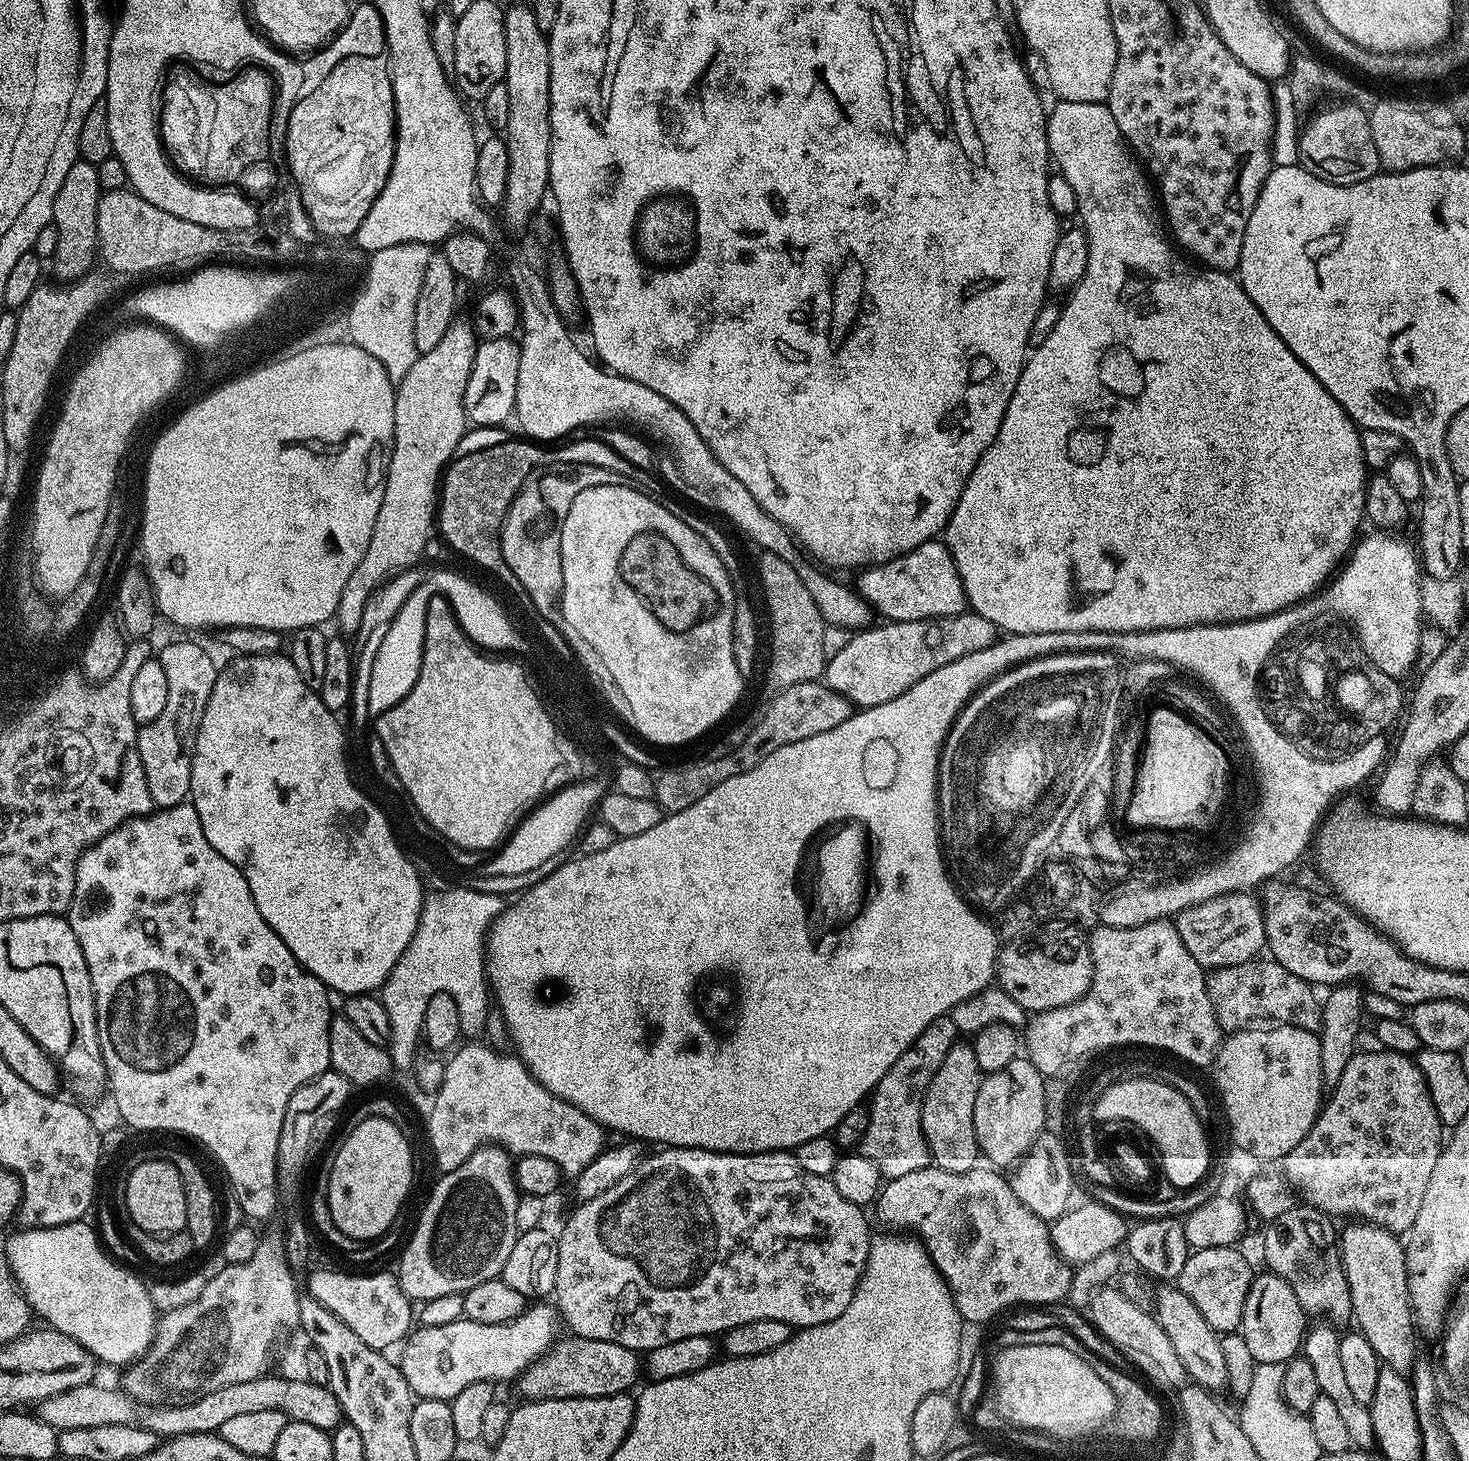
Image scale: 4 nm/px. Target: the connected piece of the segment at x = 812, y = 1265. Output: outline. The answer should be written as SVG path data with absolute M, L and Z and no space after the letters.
M661 1147L645 1155L644 1159L622 1182L614 1182L610 1190L602 1190L598 1198L577 1203L568 1216L564 1229L558 1232L558 1278L554 1304L559 1315L568 1323L568 1332L582 1338L602 1342L618 1342L618 1346L633 1348L637 1354L647 1354L666 1342L695 1336L719 1337L734 1326L755 1322L761 1318L775 1318L786 1322L793 1330L813 1328L838 1318L850 1306L856 1288L864 1277L868 1255L872 1249L874 1232L868 1229L865 1209L854 1202L846 1202L838 1194L834 1182L827 1176L809 1174L798 1166L791 1151L782 1152L711 1152L705 1148Z

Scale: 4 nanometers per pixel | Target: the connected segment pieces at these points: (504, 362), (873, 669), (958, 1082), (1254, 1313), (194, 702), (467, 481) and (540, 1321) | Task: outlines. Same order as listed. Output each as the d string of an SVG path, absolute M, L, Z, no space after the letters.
M512 336L477 343L474 366L470 370L470 382L466 382L464 395L464 415L471 423L473 420L484 428L492 428L515 413L519 361L520 346Z
M971 610L957 616L878 624L849 635L852 637L833 656L831 653L827 657L824 666L823 683L842 694L857 709L882 706L882 702L890 702L890 698L906 694L914 682L922 682L922 678L938 670L938 666L946 666L966 654L974 654L974 650L982 650L998 638L994 622Z
M957 1042L950 1054L942 1058L942 1066L938 1066L938 1074L934 1074L924 1095L922 1130L928 1143L928 1155L935 1167L950 1174L962 1174L977 1167L982 1156L974 1134L974 1101L978 1099L981 1079L971 1043Z
M1267 1270L1261 1272L1261 1276L1259 1273L1252 1277L1238 1332L1244 1337L1247 1349L1257 1364L1285 1365L1301 1351L1306 1331L1306 1313L1298 1298L1294 1298L1294 1290L1290 1290L1290 1282L1286 1282L1286 1278Z
M176 640L166 645L158 653L158 659L162 670L166 670L166 706L154 722L139 725L136 741L142 770L146 770L146 786L150 786L150 798L161 809L173 808L189 799L192 751L206 702L210 702L214 690L218 667L211 654L192 640Z
M528 438L519 439L500 440L489 448L480 448L465 456L457 455L443 473L442 487L438 492L438 532L443 543L458 555L473 560L478 567L489 568L510 586L516 584L516 579L506 566L500 549L504 519L529 476L537 470L552 467L554 463L554 457L544 449L547 447Z
M548 1302L533 1304L536 1305L525 1307L524 1313L508 1324L483 1324L461 1318L446 1322L446 1326L423 1327L413 1331L403 1341L404 1353L398 1357L401 1374L417 1397L449 1402L474 1382L515 1381L558 1339L557 1309Z

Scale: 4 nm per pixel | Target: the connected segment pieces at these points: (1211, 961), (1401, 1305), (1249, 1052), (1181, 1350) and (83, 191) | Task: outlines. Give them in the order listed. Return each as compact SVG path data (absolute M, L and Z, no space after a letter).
M1232 892L1228 896L1216 896L1206 902L1195 904L1179 913L1174 918L1179 938L1186 946L1194 960L1206 970L1225 968L1226 966L1240 965L1242 962L1255 959L1266 946L1265 924L1261 901L1251 893Z
M1348 1222L1345 1224L1348 1225L1344 1229L1341 1227L1338 1232L1338 1247L1340 1261L1346 1274L1346 1282L1350 1286L1351 1319L1356 1320L1355 1327L1366 1338L1366 1342L1370 1342L1370 1346L1374 1346L1374 1354L1378 1354L1383 1365L1407 1373L1413 1363L1412 1347L1416 1344L1418 1328L1412 1315L1406 1254L1401 1237L1395 1232L1388 1232L1384 1228L1380 1228L1377 1224L1367 1222Z
M1281 1024L1279 1026L1253 1026L1238 1032L1225 1035L1220 1041L1220 1048L1216 1052L1214 1061L1214 1069L1216 1068L1216 1088L1220 1091L1222 1106L1232 1115L1232 1122L1236 1131L1236 1146L1248 1150L1250 1153L1260 1156L1269 1156L1273 1162L1283 1161L1286 1154L1290 1154L1290 1150L1294 1150L1294 1146L1298 1146L1298 1142L1302 1142L1302 1138L1306 1138L1306 1134L1314 1126L1317 1116L1320 1114L1322 1101L1326 1096L1326 1089L1322 1082L1322 1054L1320 1053L1320 1038L1315 1032L1307 1032L1301 1028L1295 1028L1289 1024Z
M1164 1286L1157 1296L1154 1296L1154 1315L1156 1320L1165 1330L1166 1335L1170 1338L1171 1345L1174 1346L1175 1353L1178 1354L1182 1361L1182 1366L1187 1372L1187 1379L1193 1384L1200 1384L1209 1390L1221 1390L1228 1387L1228 1376L1226 1372L1226 1361L1222 1358L1222 1346L1220 1345L1221 1337L1202 1318L1198 1306L1182 1294L1179 1286Z
M76 159L70 166L66 178L62 178L62 186L58 186L58 194L54 198L51 227L56 228L56 257L52 260L52 268L56 271L55 279L60 282L71 282L87 275L93 267L92 259L98 256L98 202L102 189L98 182L98 170L95 164Z

